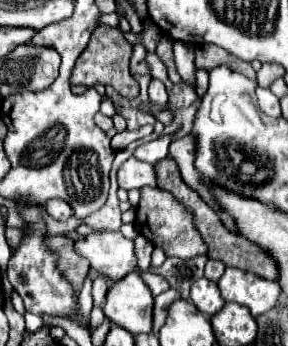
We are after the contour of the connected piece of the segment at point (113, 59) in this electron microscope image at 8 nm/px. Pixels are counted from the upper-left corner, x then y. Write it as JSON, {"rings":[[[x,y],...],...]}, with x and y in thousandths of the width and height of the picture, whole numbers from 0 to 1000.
{"rings":[[[344,69],[344,81],[316,104],[309,133],[295,139],[295,156],[274,162],[274,173],[267,173],[260,197],[253,197],[247,243],[295,243],[295,249],[323,249],[323,243],[365,243],[372,249],[378,243],[427,283],[469,283],[476,277],[476,237],[448,214],[455,145],[462,145],[462,133],[427,110],[427,92],[413,81]]]}

